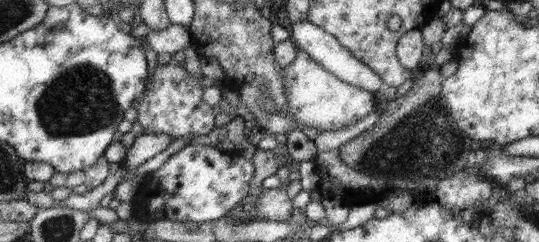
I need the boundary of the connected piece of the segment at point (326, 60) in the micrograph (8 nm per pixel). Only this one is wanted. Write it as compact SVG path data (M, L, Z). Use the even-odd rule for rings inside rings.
M308 19L291 24L291 40L297 48L308 52L311 59L318 60L327 71L334 73L339 79L355 87L372 91L375 94L384 85L376 72L353 57L353 54L346 47L343 47L336 37L327 33L322 27L311 23Z

